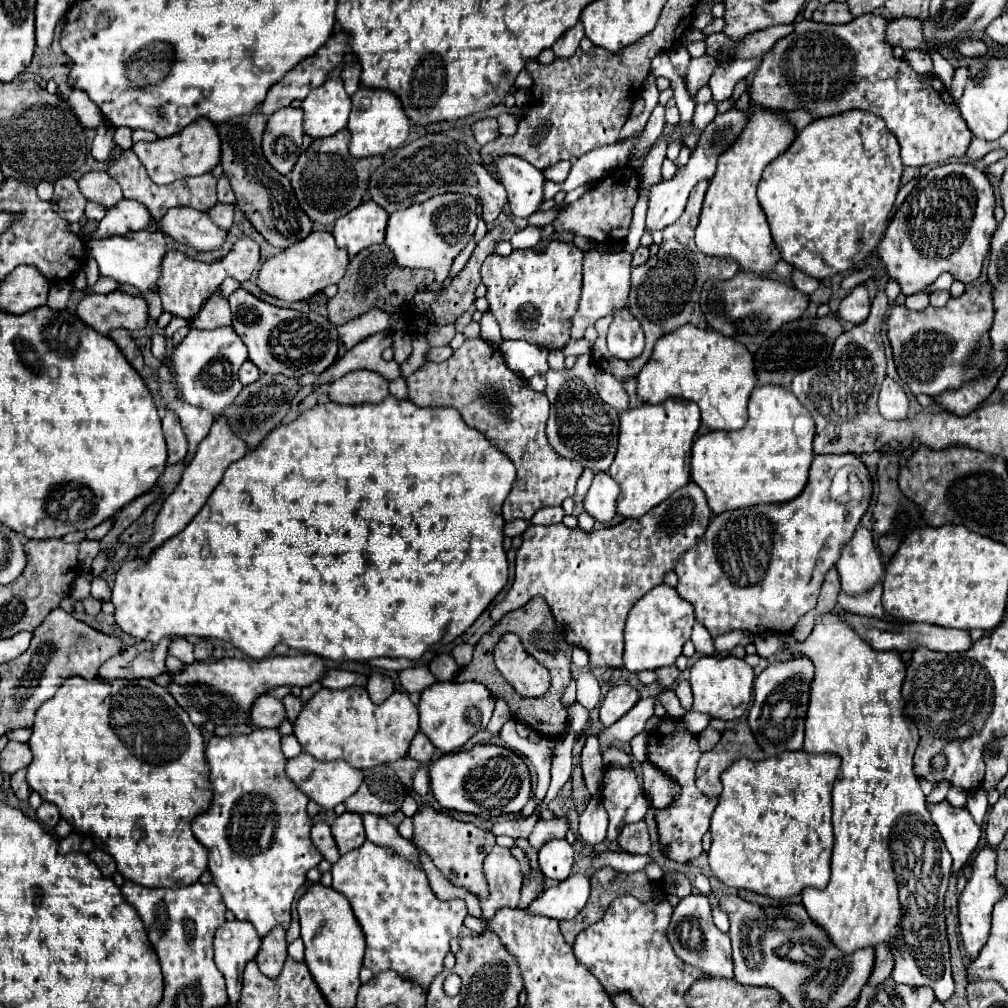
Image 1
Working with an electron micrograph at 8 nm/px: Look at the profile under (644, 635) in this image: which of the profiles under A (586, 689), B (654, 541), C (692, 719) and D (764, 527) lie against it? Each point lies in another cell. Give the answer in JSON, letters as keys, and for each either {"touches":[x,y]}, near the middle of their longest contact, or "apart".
{"A":"apart","B":{"touches":[625,622]},"C":"apart","D":{"touches":[687,602]}}

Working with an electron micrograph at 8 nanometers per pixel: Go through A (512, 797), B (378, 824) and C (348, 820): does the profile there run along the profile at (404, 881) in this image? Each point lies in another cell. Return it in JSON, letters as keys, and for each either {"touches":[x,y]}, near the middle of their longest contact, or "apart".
{"A":"apart","B":{"touches":[394,851]},"C":{"touches":[354,848]}}

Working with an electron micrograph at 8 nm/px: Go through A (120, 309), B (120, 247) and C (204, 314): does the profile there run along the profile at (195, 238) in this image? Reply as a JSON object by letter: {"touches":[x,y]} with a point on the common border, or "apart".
{"A":"apart","B":{"touches":[161,230]},"C":"apart"}

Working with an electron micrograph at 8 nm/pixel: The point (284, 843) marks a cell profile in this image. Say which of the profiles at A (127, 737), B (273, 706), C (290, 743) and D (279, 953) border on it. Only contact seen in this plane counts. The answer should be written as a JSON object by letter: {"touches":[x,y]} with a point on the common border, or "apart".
{"A":{"touches":[206,810]},"B":{"touches":[267,727]},"C":{"touches":[281,748]},"D":{"touches":[273,927]}}

